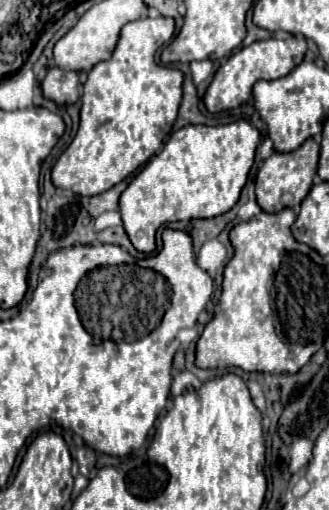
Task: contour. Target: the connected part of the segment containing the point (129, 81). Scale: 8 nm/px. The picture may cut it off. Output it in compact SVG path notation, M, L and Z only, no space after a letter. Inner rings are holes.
M142 17L132 23L126 23L120 31L116 49L108 61L102 61L92 67L88 81L84 83L82 109L80 109L80 127L68 149L60 155L52 167L52 183L60 189L68 189L76 195L98 195L126 179L140 165L144 165L164 143L176 121L180 95L182 95L182 73L178 69L160 67L154 61L156 47L168 43L174 35L174 19L168 17Z

